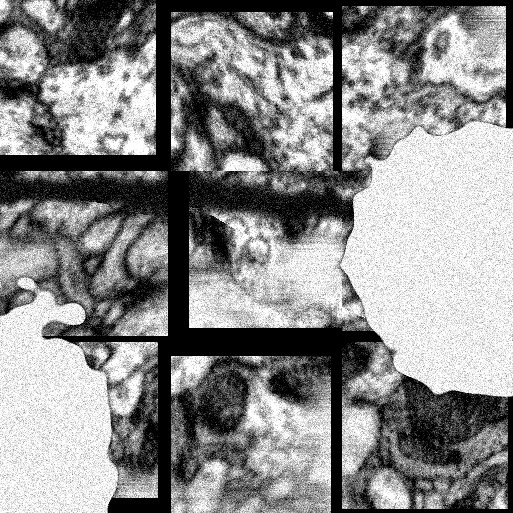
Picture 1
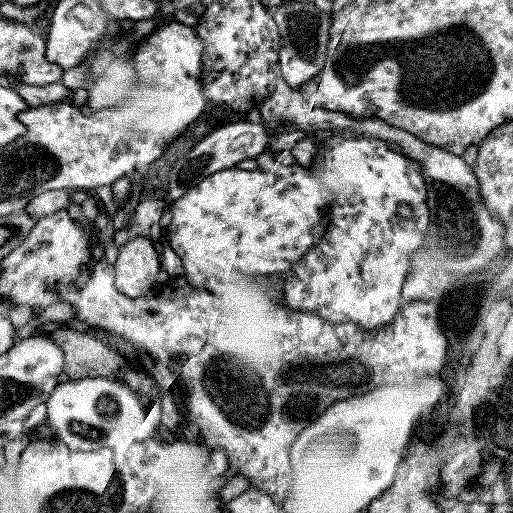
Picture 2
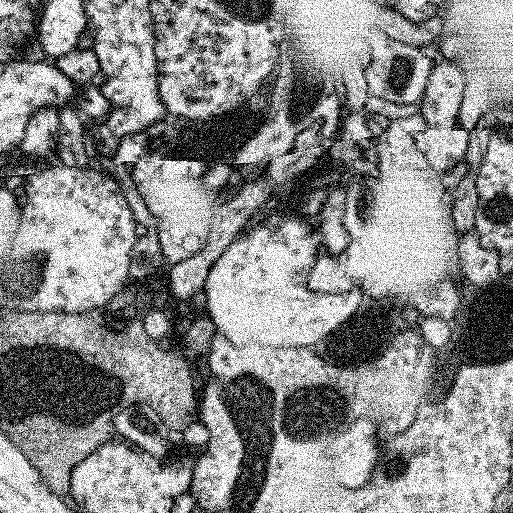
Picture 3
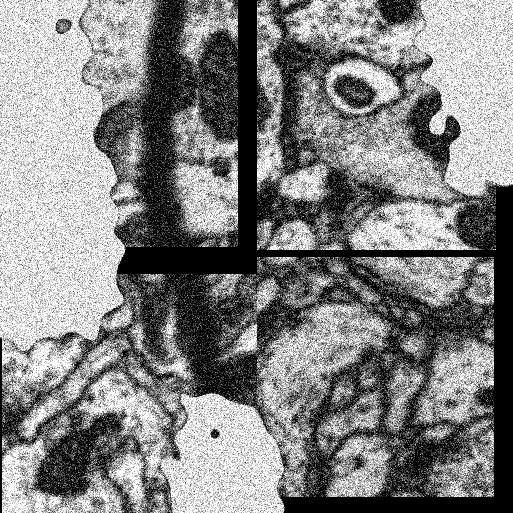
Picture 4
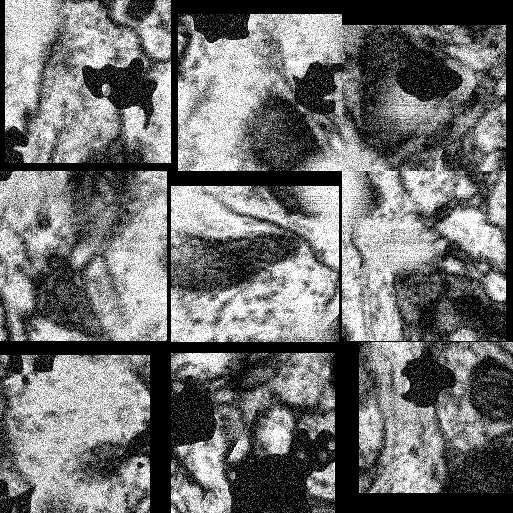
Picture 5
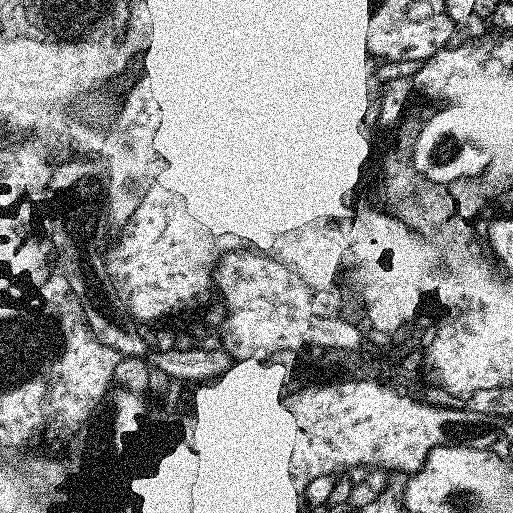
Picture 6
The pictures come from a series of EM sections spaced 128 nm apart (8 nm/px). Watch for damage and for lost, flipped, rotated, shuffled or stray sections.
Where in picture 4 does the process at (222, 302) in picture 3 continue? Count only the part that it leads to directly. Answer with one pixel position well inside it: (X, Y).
(216, 198)

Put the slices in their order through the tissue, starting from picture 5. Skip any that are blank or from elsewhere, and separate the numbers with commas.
5, 1, 2, 6, 4, 3

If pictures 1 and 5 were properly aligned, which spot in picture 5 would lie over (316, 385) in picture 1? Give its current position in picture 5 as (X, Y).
(370, 205)

